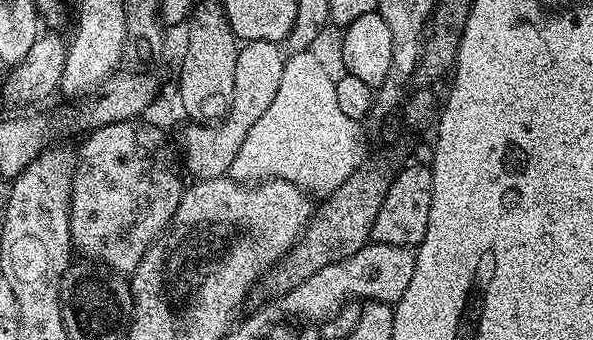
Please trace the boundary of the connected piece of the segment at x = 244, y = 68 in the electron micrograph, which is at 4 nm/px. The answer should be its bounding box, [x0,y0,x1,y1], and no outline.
[176,41,285,181]

